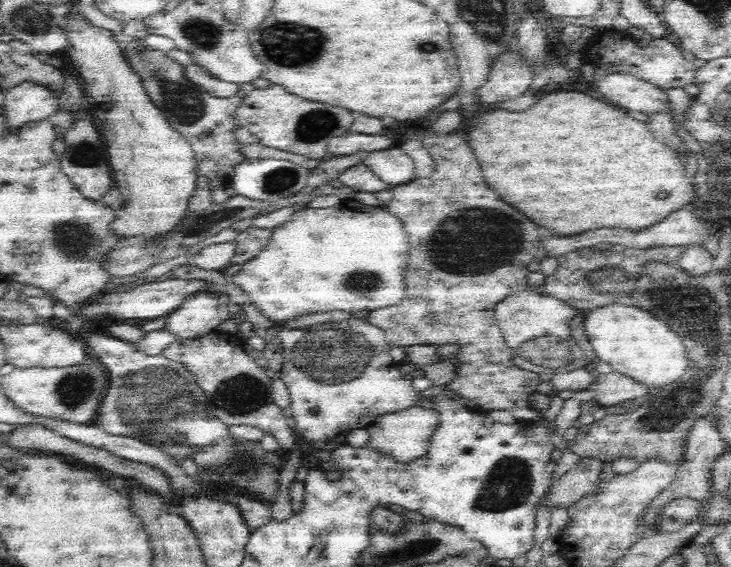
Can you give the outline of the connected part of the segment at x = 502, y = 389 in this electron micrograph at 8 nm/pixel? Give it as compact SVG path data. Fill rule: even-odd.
M425 123L419 126L419 137L423 138L423 145L434 159L433 173L428 178L414 178L409 183L398 185L392 190L392 199L386 202L387 211L403 222L409 238L405 297L394 306L369 311L366 322L385 333L390 347L459 344L461 350L456 355L456 379L445 388L459 397L473 400L479 410L508 410L516 419L536 421L543 416L531 407L529 398L537 394L537 386L541 382L539 374L514 366L511 362L513 353L505 344L494 314L496 305L504 298L528 288L527 266L540 252L538 226L516 208L506 206L504 200L500 200L498 194L484 184L480 163L463 131L435 134Z

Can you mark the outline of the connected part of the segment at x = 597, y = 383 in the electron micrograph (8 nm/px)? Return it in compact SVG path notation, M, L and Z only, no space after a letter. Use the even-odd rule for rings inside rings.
M614 371L600 373L592 385L592 390L595 405L602 407L616 406L649 393L644 384Z

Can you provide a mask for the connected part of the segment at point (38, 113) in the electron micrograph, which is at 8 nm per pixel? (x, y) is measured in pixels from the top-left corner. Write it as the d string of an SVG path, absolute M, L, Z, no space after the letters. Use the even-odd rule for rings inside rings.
M21 82L2 93L3 118L9 128L19 129L29 123L46 120L60 106L57 92L35 82Z

